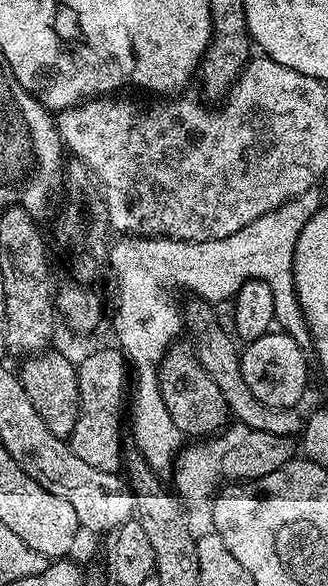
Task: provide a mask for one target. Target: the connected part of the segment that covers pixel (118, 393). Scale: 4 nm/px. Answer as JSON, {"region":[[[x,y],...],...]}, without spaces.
{"region":[[[96,350],[79,359],[80,411],[70,435],[72,451],[93,468],[117,473],[122,466],[120,413],[125,413],[124,389],[128,386],[128,362],[120,350]]]}

